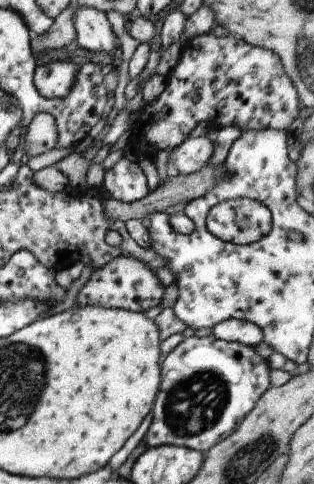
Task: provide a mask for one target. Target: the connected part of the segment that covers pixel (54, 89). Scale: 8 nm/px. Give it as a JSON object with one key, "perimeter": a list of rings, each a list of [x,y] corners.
{"perimeter":[[[52,61],[35,66],[33,82],[45,98],[64,97],[72,89],[77,66],[69,61]]]}

